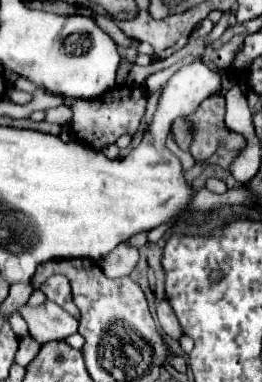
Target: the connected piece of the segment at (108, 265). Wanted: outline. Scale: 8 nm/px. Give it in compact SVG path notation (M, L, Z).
M123 242L109 256L99 260L99 266L105 276L121 278L121 276L129 276L133 272L137 260L139 260L139 250L135 246L131 246L129 242Z

